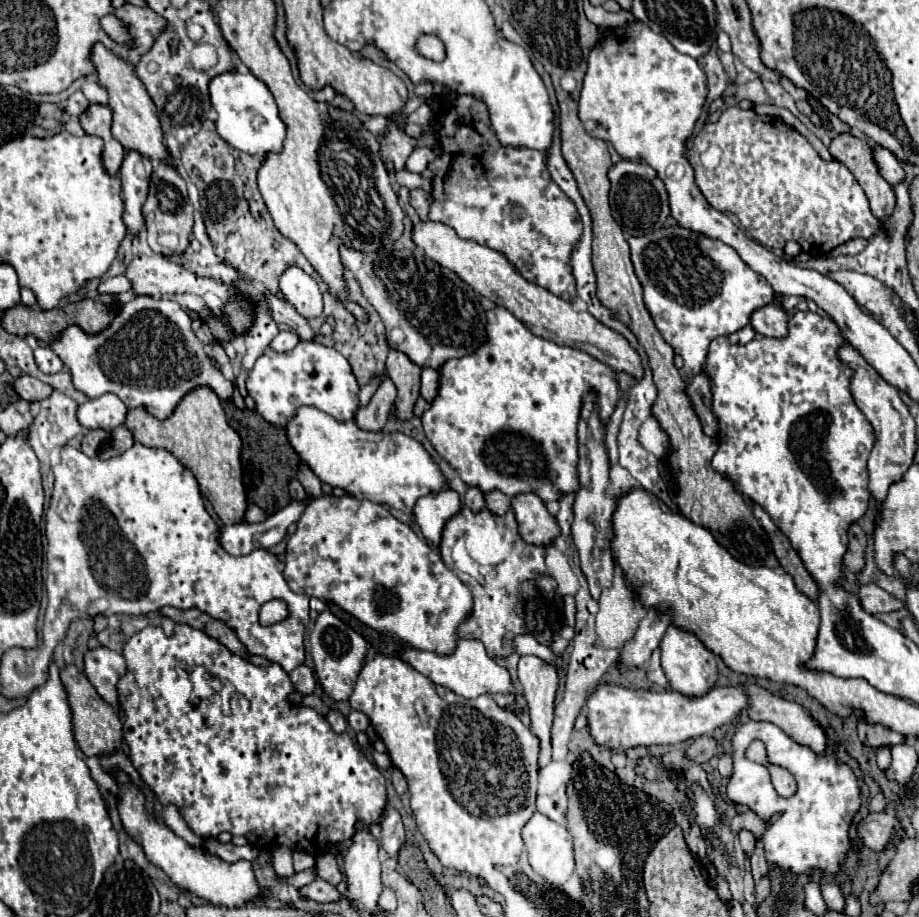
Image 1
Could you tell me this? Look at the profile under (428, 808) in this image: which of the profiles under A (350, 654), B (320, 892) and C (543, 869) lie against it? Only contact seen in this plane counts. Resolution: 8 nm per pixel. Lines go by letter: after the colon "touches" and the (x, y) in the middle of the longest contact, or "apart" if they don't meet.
A: touches (355, 681)
B: apart
C: touches (522, 839)

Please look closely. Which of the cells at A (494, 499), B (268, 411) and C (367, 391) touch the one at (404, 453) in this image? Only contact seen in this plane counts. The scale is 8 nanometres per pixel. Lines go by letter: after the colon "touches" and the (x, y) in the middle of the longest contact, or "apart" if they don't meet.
A: apart
B: touches (319, 410)
C: apart

